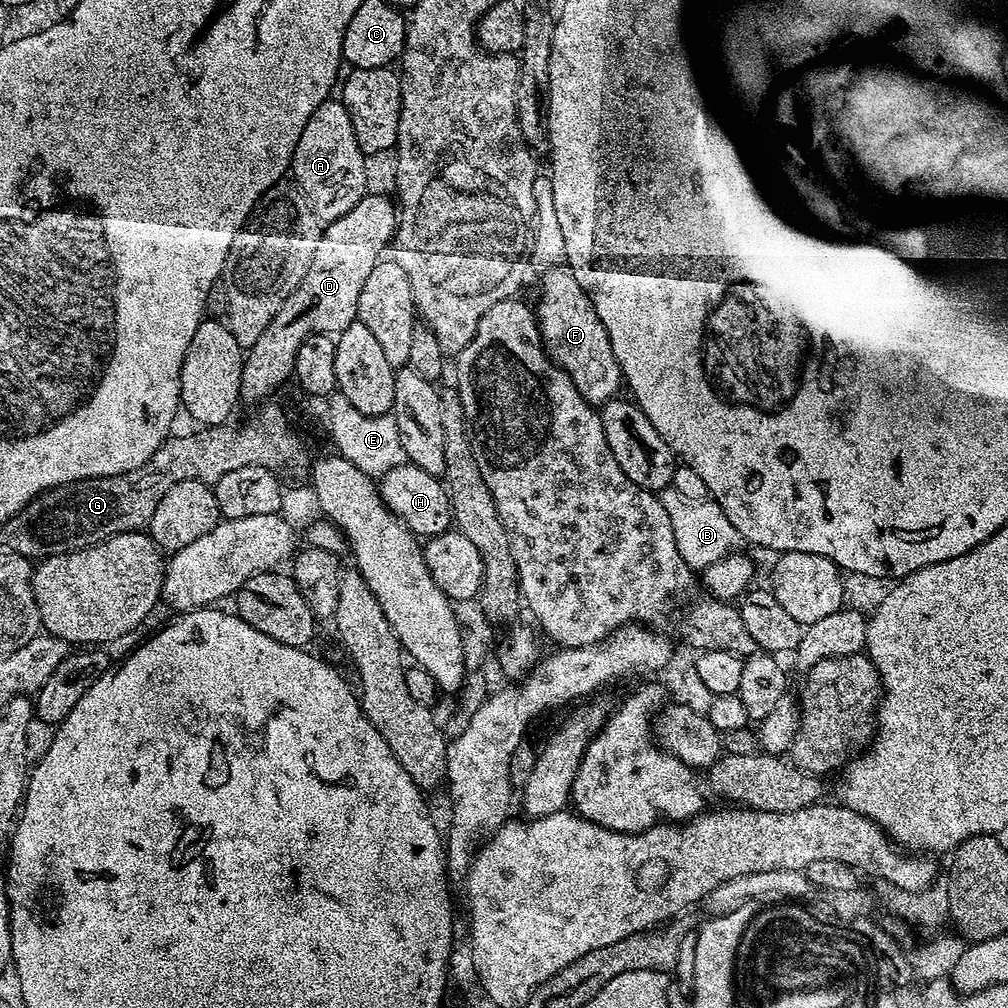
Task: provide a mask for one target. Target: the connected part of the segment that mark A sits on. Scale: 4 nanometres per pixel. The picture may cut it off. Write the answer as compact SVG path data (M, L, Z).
M329 98L321 102L318 110L310 114L310 122L306 122L292 155L290 176L316 219L327 222L342 218L342 214L350 214L365 196L368 172L364 163L366 157L358 146L358 138L354 138L350 114L339 99Z

